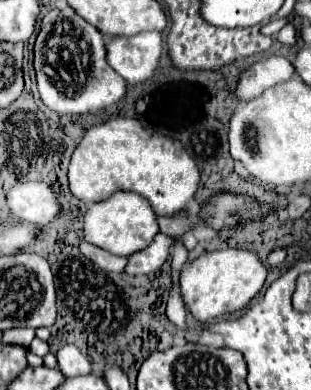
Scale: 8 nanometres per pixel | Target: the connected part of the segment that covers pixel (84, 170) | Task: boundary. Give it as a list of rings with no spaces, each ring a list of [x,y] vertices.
[[[117,116],[103,124],[95,124],[93,128],[89,128],[81,144],[75,148],[71,156],[67,176],[69,176],[71,194],[85,204],[103,200],[105,196],[111,196],[117,190],[131,190],[131,192],[145,196],[157,216],[173,216],[185,210],[187,202],[195,196],[195,190],[199,184],[199,168],[195,160],[185,152],[179,140],[159,134],[159,132],[151,132],[137,118],[127,118],[127,116]]]

